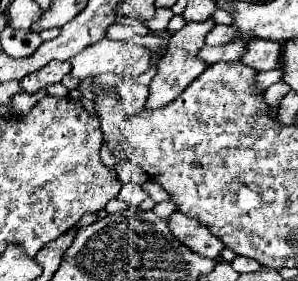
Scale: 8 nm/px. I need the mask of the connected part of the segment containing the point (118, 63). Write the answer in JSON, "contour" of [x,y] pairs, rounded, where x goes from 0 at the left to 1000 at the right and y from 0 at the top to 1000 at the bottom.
{"contour":[[[339,139],[232,214],[242,238],[235,263],[265,288],[339,260],[386,260],[406,274],[460,260],[466,274],[500,246],[500,217],[507,189],[473,160],[446,160],[440,146]]]}

